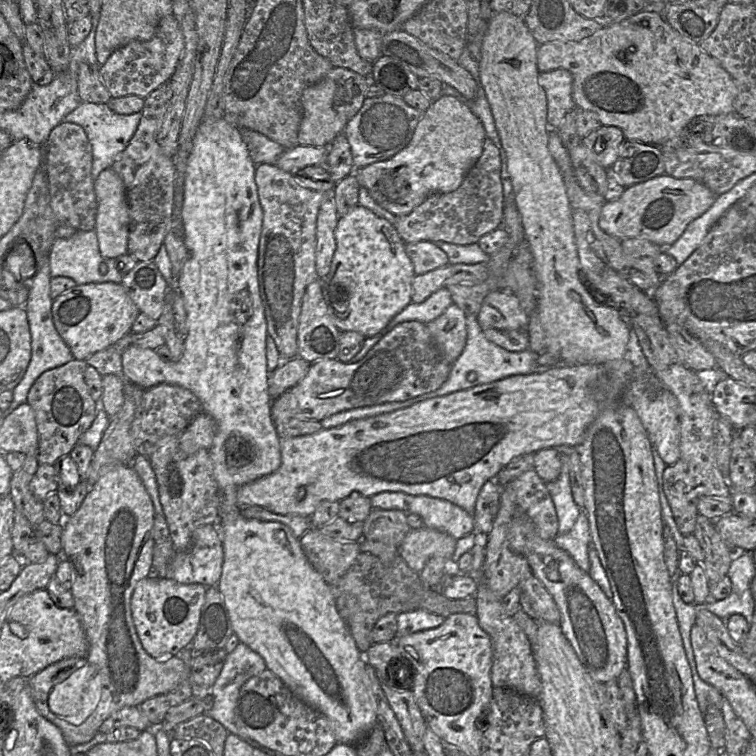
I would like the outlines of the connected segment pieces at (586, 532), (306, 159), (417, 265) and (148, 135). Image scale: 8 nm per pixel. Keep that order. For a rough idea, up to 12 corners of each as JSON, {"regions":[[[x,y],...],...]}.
{"regions":[[[581,509],[571,530],[554,541],[581,569],[589,571],[591,534]],[[296,145],[275,166],[292,174],[325,164],[326,147]],[[427,241],[405,245],[415,275],[449,264]],[[173,92],[144,99],[111,168],[129,209],[128,251],[153,260],[172,224],[175,165],[157,141]]]}

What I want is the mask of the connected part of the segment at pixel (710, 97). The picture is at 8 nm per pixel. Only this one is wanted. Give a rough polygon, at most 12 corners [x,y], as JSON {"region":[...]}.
{"region":[[661,13],[539,45],[576,107],[681,143],[735,112],[730,74]]}

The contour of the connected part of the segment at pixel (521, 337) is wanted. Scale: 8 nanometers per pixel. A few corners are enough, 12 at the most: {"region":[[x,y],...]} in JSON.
{"region":[[489,293],[476,318],[490,342],[528,349],[529,318],[515,293]]}

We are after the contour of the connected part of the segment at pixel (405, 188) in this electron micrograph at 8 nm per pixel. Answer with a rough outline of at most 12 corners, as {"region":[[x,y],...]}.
{"region":[[445,95],[407,147],[354,170],[405,216],[456,190],[481,156],[482,122]]}

